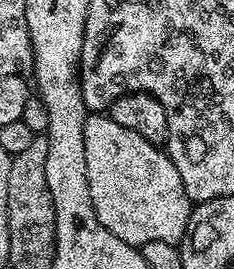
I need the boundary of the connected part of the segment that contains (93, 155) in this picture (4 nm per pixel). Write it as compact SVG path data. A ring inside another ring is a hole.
M93 113L83 125L83 149L87 152L87 189L91 189L91 205L95 209L95 217L99 217L104 227L111 229L119 241L127 241L138 249L147 241L180 244L189 224L191 204L183 189L183 177L179 177L179 169L175 169L168 154L158 144L111 121L108 113Z

